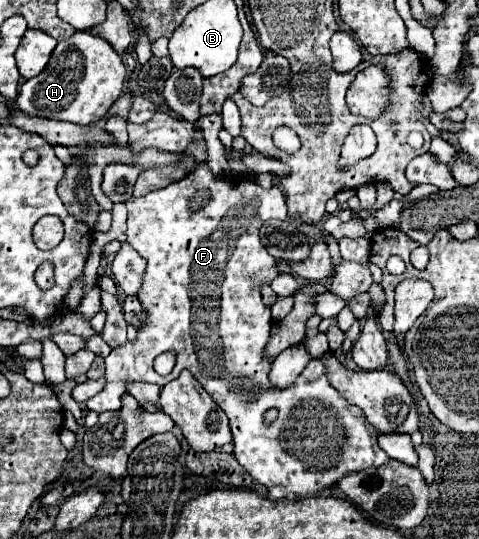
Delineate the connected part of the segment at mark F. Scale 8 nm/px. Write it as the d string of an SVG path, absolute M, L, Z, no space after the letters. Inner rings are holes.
M199 164L183 180L151 190L145 198L129 198L125 206L129 210L127 244L131 244L147 260L143 286L137 298L147 308L149 320L147 328L139 332L136 341L127 341L125 346L113 348L105 358L105 388L85 402L87 410L95 410L97 414L117 410L119 398L127 392L129 380L165 386L177 378L183 368L187 368L227 414L233 432L233 456L259 484L267 486L271 500L285 498L287 494L313 496L325 486L335 484L341 474L389 462L389 456L377 446L377 434L369 426L363 410L349 404L325 378L321 358L310 361L289 388L277 390L269 384L267 372L273 360L263 356L263 348L271 334L271 310L261 300L261 286L271 284L281 270L277 258L273 258L259 242L259 228L271 218L287 220L285 196L277 186L263 190L259 184L245 178L215 180L213 174L209 174L209 168ZM201 190L209 192L209 200L201 208L191 210L189 202ZM163 352L173 352L177 358L169 376L159 376L153 370L153 358ZM267 408L279 410L279 418L271 426L263 424Z

